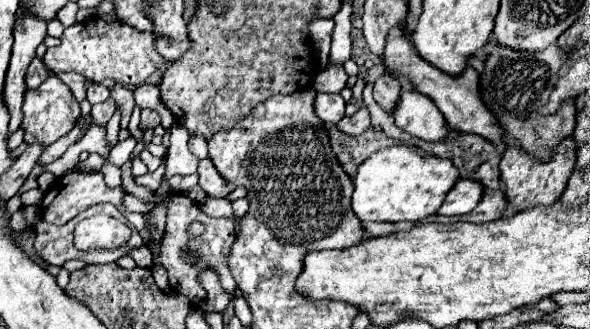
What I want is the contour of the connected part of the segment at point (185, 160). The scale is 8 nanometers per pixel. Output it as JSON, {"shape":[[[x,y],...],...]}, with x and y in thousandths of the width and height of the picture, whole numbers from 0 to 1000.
{"shape":[[[292,383],[292,407],[288,407],[288,444],[285,444],[285,468],[281,468],[281,511],[276,556],[268,571],[268,587],[281,587],[288,578],[286,544],[298,532],[322,532],[332,523],[332,498],[336,480],[329,468],[322,468],[319,456],[319,401],[305,383]]]}

